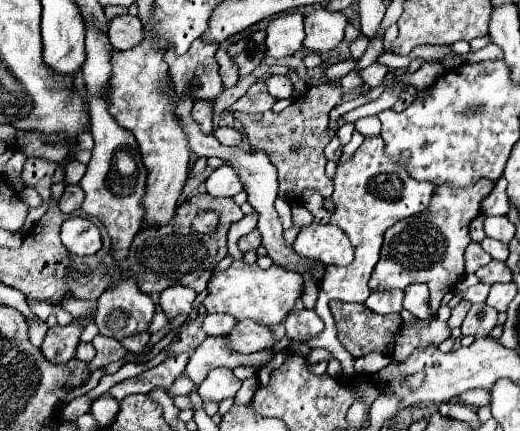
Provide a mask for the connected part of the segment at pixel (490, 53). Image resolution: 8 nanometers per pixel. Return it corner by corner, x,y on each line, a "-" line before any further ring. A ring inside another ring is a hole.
488,43
484,49
480,49
476,53
466,53
464,61
484,61
484,59
502,59
502,57
504,57
502,49
494,43

